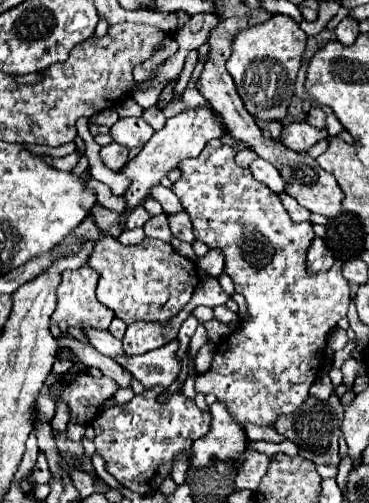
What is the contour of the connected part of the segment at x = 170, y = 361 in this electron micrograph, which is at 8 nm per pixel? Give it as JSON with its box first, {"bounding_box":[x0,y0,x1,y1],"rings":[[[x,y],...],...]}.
{"bounding_box":[116,341,180,389],"rings":[[[170,341],[160,349],[154,349],[144,355],[116,359],[126,371],[130,371],[146,389],[154,385],[168,387],[180,373],[180,365],[176,359],[178,341]]]}

